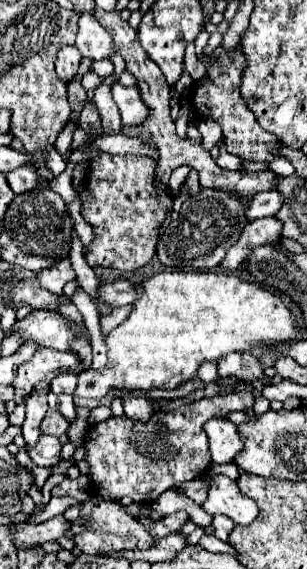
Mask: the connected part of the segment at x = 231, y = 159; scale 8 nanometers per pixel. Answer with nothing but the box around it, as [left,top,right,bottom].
[215,149,242,172]

